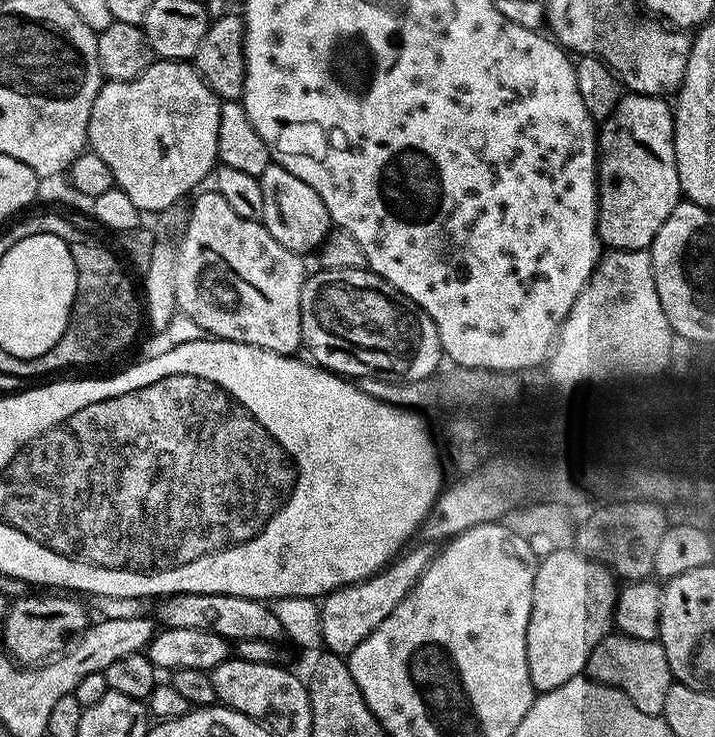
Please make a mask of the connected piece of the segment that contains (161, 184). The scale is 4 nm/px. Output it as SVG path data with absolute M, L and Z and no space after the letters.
M157 59L144 73L133 80L110 80L101 83L100 93L94 98L94 106L90 110L90 122L88 123L88 144L91 151L98 154L98 158L102 158L102 162L106 162L106 166L110 166L110 174L114 181L115 187L121 188L130 198L130 202L134 202L134 206L138 206L141 213L158 214L162 210L166 210L166 206L170 206L174 202L185 199L191 188L199 189L204 179L209 179L210 173L217 167L218 157L218 118L220 117L221 99L210 90L210 86L206 86L206 82L200 77L199 72L191 63L181 62L178 60L161 60Z

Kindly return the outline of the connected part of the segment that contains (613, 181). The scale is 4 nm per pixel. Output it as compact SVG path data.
M621 95L610 118L603 121L598 132L598 199L600 211L596 217L596 232L605 249L618 252L643 252L651 249L662 222L670 218L682 193L678 182L678 166L674 154L674 108L667 99L658 96Z

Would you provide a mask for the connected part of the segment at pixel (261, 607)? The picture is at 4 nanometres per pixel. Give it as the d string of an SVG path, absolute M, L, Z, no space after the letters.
M178 592L175 596L163 597L155 605L154 616L165 628L210 630L229 642L241 640L271 640L276 642L284 636L282 624L278 622L278 617L274 614L271 606L262 600L242 598L234 594Z

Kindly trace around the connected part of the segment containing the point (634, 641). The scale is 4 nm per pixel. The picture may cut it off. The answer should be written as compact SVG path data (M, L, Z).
M609 634L594 646L594 654L590 654L586 675L590 680L597 680L611 688L617 688L632 705L642 714L663 716L666 706L666 694L670 694L670 686L674 683L670 662L666 662L666 650L659 639L643 640L619 634Z

